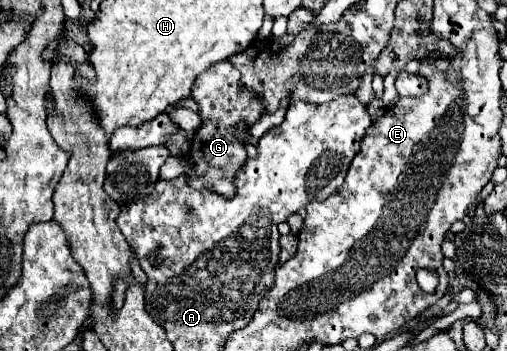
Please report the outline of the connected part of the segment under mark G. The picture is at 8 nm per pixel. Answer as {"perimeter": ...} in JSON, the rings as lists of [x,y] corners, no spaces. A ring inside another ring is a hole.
{"perimeter":[[[228,60],[210,66],[210,70],[202,72],[196,78],[192,86],[192,98],[198,104],[198,114],[202,118],[202,124],[194,132],[190,152],[186,154],[188,160],[186,178],[190,180],[188,184],[194,190],[206,188],[230,200],[236,194],[234,176],[246,164],[246,150],[244,150],[246,140],[238,136],[238,124],[240,122],[246,122],[248,126],[254,124],[264,114],[264,104],[260,98],[256,98],[252,90],[248,88],[244,90],[240,86],[240,74]]]}

